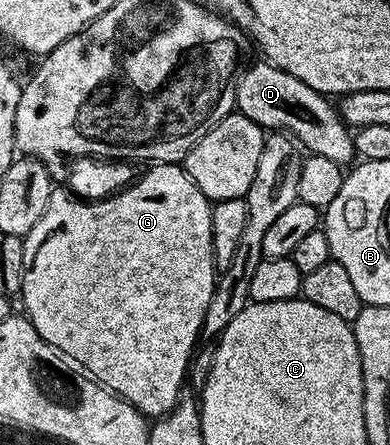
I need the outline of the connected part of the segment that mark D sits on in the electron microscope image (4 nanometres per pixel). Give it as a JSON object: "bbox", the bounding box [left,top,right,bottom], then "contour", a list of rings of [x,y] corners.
{"bbox":[235,63,357,166],"contour":[[[262,63],[251,64],[244,72],[242,69],[235,90],[235,108],[237,111],[264,130],[287,133],[288,136],[298,141],[310,155],[329,158],[329,162],[337,162],[341,166],[350,165],[357,156],[355,138],[352,129],[339,115],[338,107],[328,97],[322,96],[317,90],[313,90],[313,86],[305,86],[305,82],[301,82],[301,78],[293,78],[293,74],[281,70],[276,64]]]}

